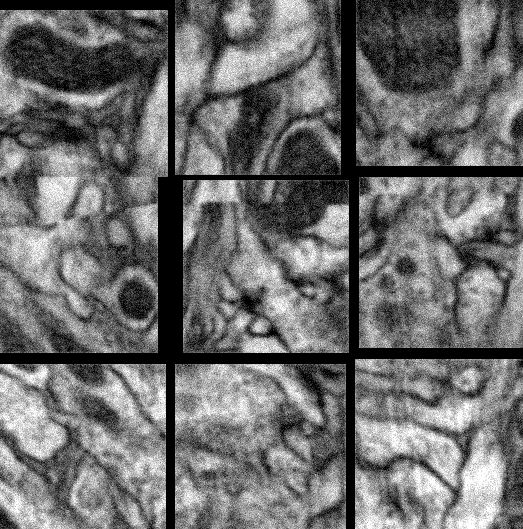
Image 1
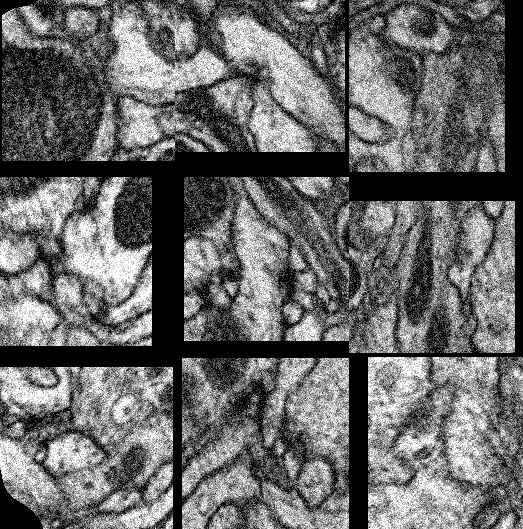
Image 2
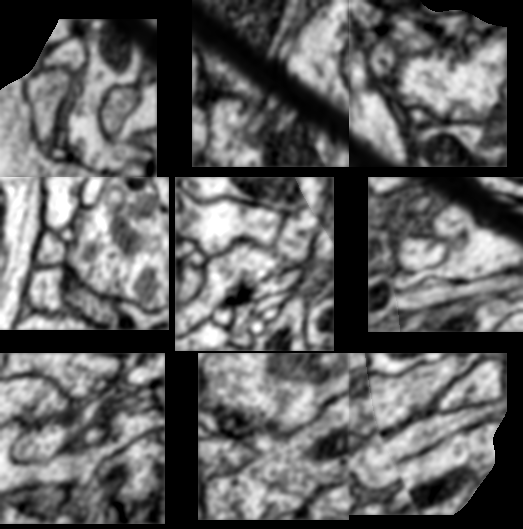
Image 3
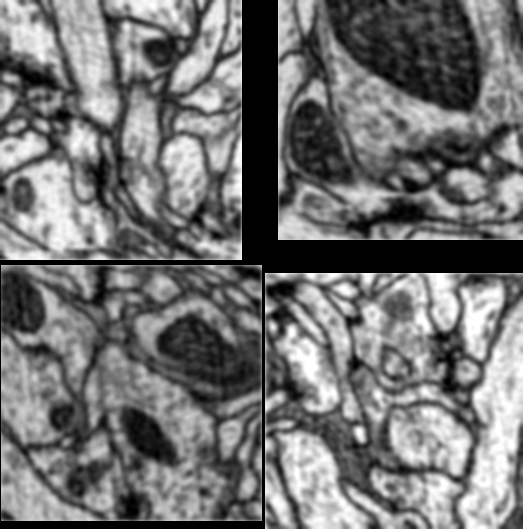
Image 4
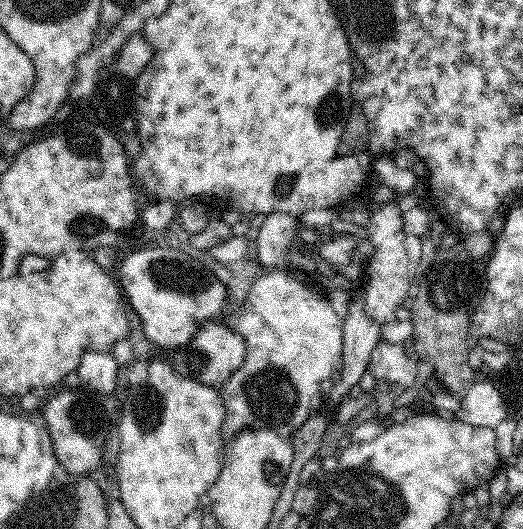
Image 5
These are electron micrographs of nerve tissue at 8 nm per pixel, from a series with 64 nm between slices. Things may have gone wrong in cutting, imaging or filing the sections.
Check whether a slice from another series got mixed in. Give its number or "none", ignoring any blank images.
5

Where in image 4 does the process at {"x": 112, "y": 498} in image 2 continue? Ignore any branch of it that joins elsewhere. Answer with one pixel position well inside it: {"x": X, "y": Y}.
{"x": 464, "y": 374}

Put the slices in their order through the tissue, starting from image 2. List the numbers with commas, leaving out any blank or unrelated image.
2, 1, 3, 4

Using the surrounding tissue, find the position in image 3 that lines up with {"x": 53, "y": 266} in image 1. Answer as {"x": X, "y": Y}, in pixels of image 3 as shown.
{"x": 452, "y": 258}

